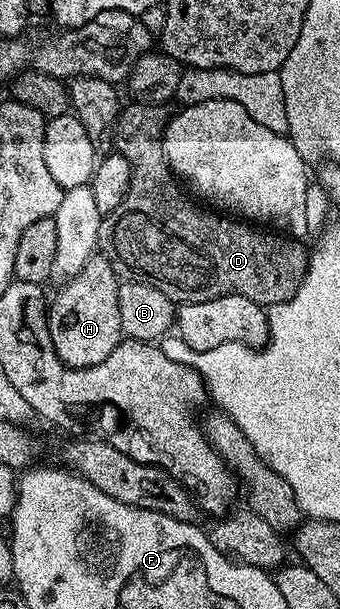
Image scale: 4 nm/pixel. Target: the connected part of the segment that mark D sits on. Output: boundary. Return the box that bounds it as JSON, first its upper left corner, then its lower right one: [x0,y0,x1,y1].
[99,101,309,308]

